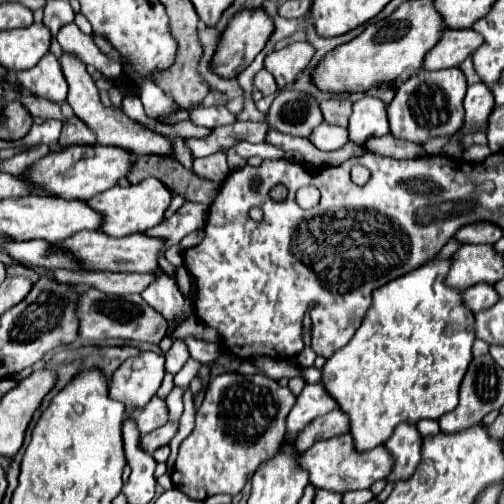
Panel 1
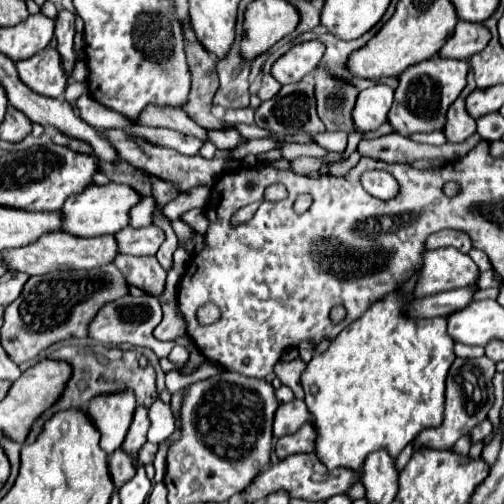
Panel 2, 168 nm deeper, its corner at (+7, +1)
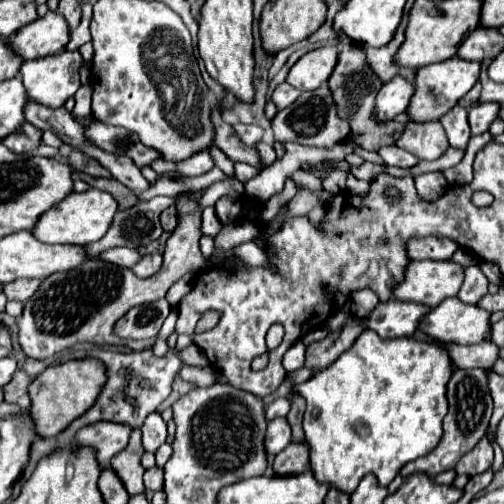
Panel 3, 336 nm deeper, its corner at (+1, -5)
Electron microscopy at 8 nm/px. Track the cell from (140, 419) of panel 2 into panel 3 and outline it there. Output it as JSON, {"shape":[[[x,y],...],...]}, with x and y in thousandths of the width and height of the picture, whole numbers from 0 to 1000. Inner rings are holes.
{"shape":[[[264,853],[260,857],[260,877],[252,881],[248,893],[240,893],[236,901],[228,901],[228,909],[220,909],[216,925],[220,933],[228,933],[228,940],[236,940],[236,952],[244,956],[244,964],[252,964],[252,980],[268,984],[280,980],[284,968],[284,925],[276,921],[284,901],[284,885],[280,885],[280,853]]]}

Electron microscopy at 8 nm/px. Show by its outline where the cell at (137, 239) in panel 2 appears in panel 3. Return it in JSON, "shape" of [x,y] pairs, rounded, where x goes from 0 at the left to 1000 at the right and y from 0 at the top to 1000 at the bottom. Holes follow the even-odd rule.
{"shape":[[[220,492],[220,496],[208,496],[204,504],[196,504],[196,516],[220,520],[228,528],[248,528],[248,532],[260,532],[276,512],[280,512],[280,504],[268,492]]]}

